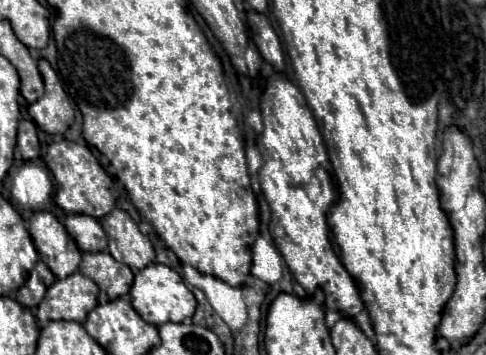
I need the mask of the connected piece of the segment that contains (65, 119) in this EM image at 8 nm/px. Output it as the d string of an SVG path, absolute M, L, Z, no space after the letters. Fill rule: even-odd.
M46 59L38 61L38 69L44 77L46 91L40 101L36 101L28 107L28 113L42 131L52 133L52 135L64 133L74 121L74 109L70 105L70 99L68 99L66 91L62 89L62 83L60 83L56 71L52 69L52 65Z

